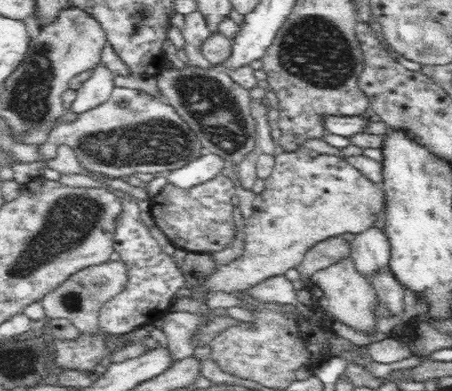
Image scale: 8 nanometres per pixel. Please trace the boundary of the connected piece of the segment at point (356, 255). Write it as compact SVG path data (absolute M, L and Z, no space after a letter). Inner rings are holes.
M374 226L356 234L351 242L350 256L356 271L368 280L374 274L385 272L391 258L386 233Z

